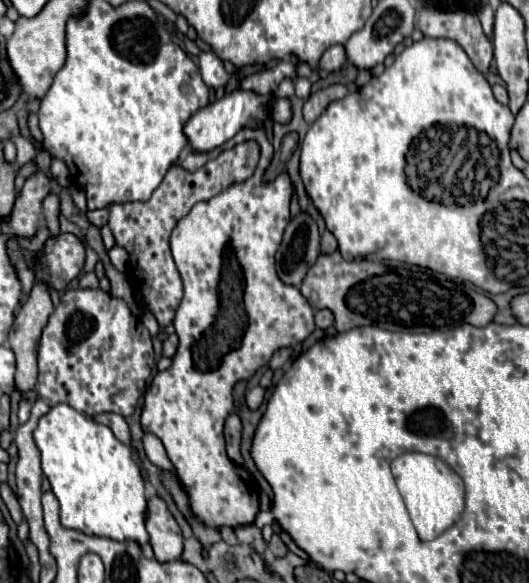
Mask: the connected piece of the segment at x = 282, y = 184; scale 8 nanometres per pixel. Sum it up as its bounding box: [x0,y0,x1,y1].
[140,128,314,530]

